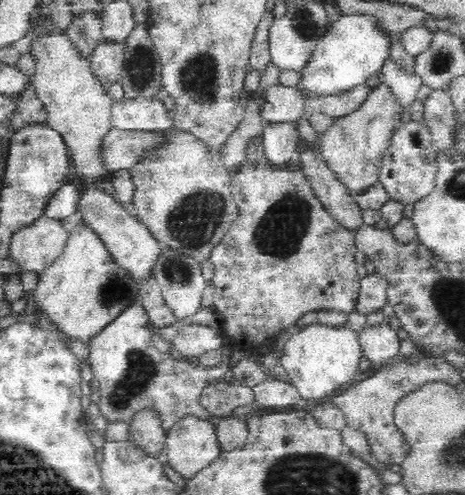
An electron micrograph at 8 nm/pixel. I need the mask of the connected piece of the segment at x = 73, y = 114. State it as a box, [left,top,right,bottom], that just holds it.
[30,27,113,182]

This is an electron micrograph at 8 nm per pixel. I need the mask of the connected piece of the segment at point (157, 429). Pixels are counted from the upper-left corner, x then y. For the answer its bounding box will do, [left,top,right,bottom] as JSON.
[129,408,166,457]

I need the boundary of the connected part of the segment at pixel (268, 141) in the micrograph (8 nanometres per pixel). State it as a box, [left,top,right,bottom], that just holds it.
[263,119,301,165]

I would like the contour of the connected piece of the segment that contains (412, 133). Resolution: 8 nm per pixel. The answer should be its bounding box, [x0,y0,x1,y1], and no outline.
[379,120,436,206]

